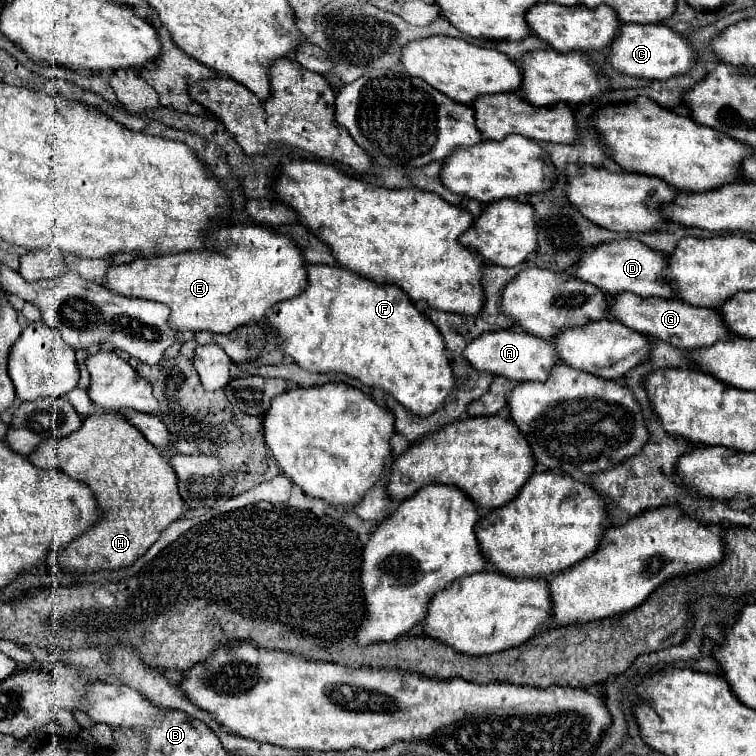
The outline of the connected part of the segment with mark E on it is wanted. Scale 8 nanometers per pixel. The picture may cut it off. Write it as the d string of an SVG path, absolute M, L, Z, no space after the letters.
M224 225L210 231L210 245L198 251L182 251L168 255L152 255L138 257L128 265L110 267L106 273L106 287L122 297L140 297L158 301L170 307L168 323L176 331L212 331L212 333L230 333L236 327L248 323L250 319L264 319L266 311L284 299L292 299L300 295L306 285L306 261L302 257L300 247L262 225Z

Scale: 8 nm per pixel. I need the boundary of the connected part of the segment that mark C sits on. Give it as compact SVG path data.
M622 23L622 31L618 33L618 39L614 41L614 47L610 47L610 53L606 61L620 73L632 75L632 77L644 77L644 79L670 79L674 75L684 75L694 65L694 51L686 43L684 37L680 37L676 31L664 27L664 25L636 25L636 23Z

